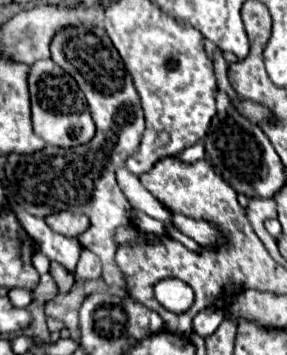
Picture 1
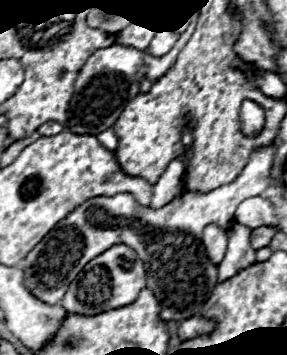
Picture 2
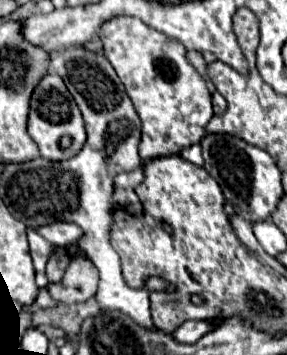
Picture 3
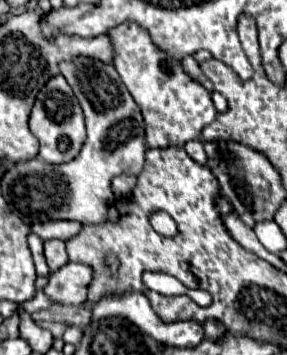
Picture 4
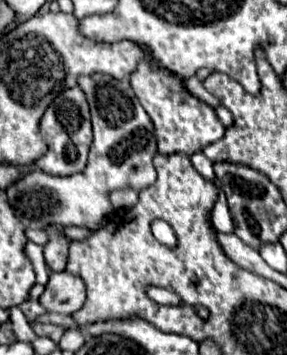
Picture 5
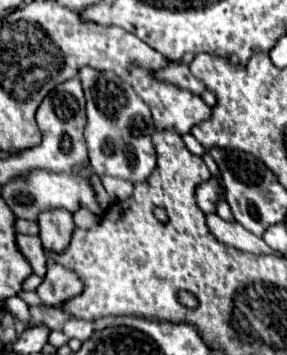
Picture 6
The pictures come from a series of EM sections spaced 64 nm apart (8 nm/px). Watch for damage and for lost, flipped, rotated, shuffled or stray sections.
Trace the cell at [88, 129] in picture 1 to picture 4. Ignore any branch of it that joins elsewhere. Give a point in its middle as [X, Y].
[56, 119]

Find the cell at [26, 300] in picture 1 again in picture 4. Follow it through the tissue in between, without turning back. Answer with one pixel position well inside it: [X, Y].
[7, 308]

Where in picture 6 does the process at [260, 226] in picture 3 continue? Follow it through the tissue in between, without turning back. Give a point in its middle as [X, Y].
[278, 238]

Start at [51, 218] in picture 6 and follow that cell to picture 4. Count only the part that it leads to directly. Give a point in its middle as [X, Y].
[56, 255]

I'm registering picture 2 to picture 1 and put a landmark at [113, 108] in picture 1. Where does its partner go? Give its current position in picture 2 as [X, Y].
[92, 231]

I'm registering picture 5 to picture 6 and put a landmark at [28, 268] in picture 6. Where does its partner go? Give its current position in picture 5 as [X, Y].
[28, 275]

